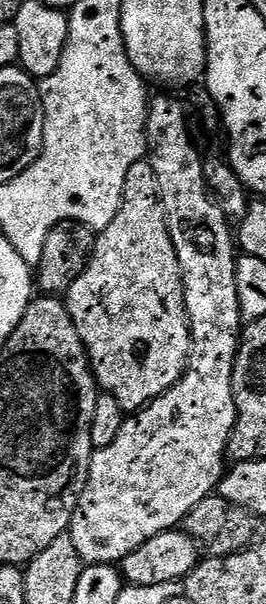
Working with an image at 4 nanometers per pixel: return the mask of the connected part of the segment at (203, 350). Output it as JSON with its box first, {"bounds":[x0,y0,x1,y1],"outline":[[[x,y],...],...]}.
{"bounds":[67,94,243,565],"outline":[[[177,94],[169,95],[173,96],[154,95],[150,99],[149,117],[147,118],[145,133],[151,145],[151,163],[155,174],[159,178],[161,205],[165,207],[165,217],[169,219],[169,233],[173,239],[173,245],[177,251],[179,266],[181,267],[181,277],[185,287],[185,309],[189,312],[189,327],[193,333],[193,350],[189,354],[189,366],[185,369],[185,374],[181,377],[178,384],[171,390],[164,392],[159,398],[152,400],[150,404],[145,405],[140,412],[132,413],[126,419],[123,430],[119,430],[119,438],[115,438],[115,442],[111,442],[111,446],[94,451],[93,461],[89,467],[87,486],[79,498],[79,506],[75,506],[75,514],[71,518],[67,533],[71,538],[71,542],[75,542],[75,550],[79,550],[79,558],[86,565],[120,565],[121,561],[127,558],[127,554],[139,550],[139,546],[143,546],[143,542],[147,542],[164,532],[174,531],[184,521],[185,516],[191,514],[191,510],[195,510],[195,506],[199,506],[199,502],[203,502],[203,498],[214,495],[215,489],[221,483],[222,476],[227,471],[229,439],[235,430],[235,422],[237,421],[237,407],[235,406],[235,394],[233,393],[233,371],[235,370],[235,358],[237,357],[237,349],[243,331],[243,321],[241,319],[241,311],[239,310],[239,290],[235,290],[235,270],[237,269],[239,248],[235,243],[234,229],[229,221],[225,219],[223,210],[219,210],[217,203],[209,196],[209,187],[205,184],[205,175],[203,174],[203,152],[202,149],[199,150],[193,145],[193,128],[189,125],[190,109],[187,107],[186,101],[184,104],[177,97]]]}

